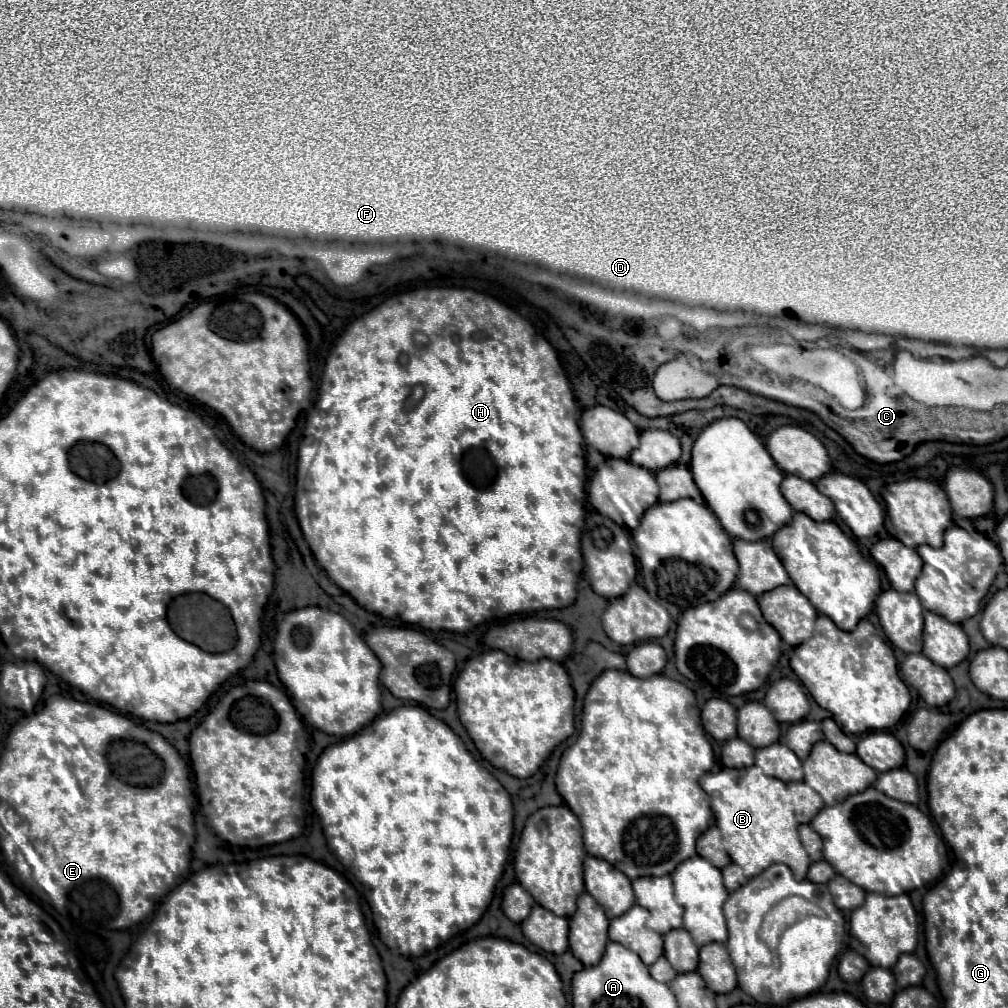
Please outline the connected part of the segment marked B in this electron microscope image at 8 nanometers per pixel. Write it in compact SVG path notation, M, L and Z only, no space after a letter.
M723 768L717 774L707 772L701 778L701 788L709 794L717 828L721 830L725 850L731 860L741 866L747 878L759 876L771 864L787 864L797 880L803 880L809 870L809 856L801 846L791 802L791 792L785 782L763 774L761 768Z

